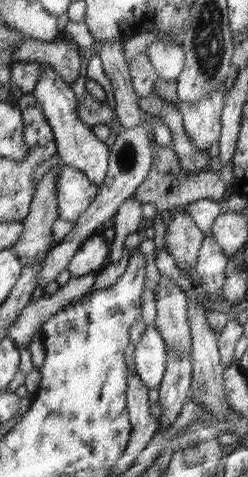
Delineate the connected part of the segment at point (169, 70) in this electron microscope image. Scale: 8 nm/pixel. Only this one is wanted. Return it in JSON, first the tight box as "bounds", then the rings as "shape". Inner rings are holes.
{"bounds":[146,39,185,81],"shape":[[[159,39],[149,45],[146,55],[151,60],[157,76],[167,81],[177,81],[185,68],[185,50],[176,42]]]}

